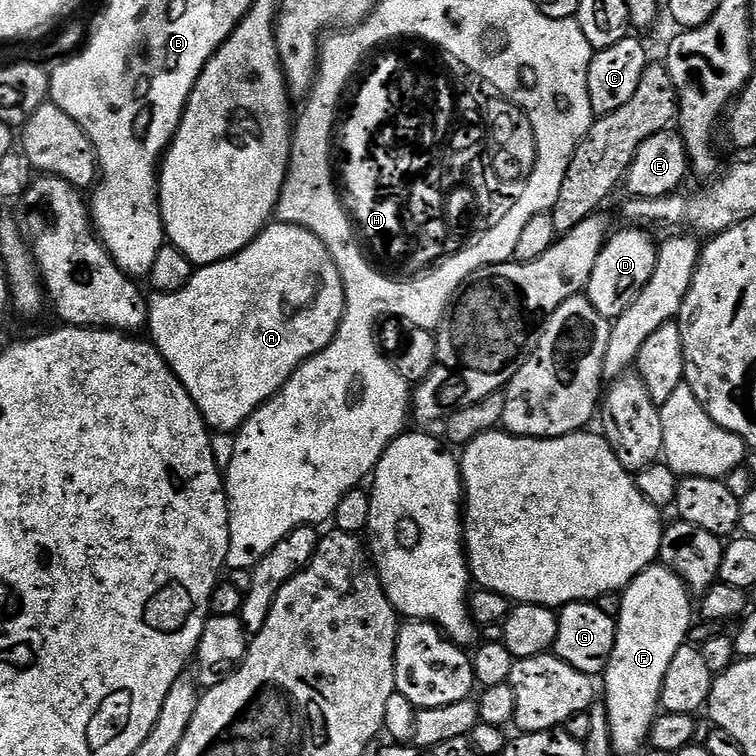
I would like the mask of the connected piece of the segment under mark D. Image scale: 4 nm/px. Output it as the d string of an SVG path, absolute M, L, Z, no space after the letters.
M624 226L621 232L613 231L604 242L604 249L598 254L598 262L594 262L594 270L588 279L586 295L589 302L602 314L609 322L617 320L642 294L642 286L650 282L650 274L654 274L656 265L657 241L652 241L647 236L645 229L640 226Z

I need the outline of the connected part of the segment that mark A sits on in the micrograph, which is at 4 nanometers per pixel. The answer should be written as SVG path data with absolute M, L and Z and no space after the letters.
M272 222L256 235L254 242L250 242L250 246L246 246L238 254L213 264L197 267L193 271L190 282L186 282L186 286L182 286L182 290L155 293L148 300L146 332L149 332L147 335L150 337L151 343L155 344L156 349L162 354L162 358L170 366L172 373L180 379L182 386L198 406L198 410L204 416L204 423L208 425L209 429L216 431L217 428L220 432L232 434L248 421L250 414L254 414L254 410L261 408L296 373L302 362L306 362L312 356L317 356L326 346L330 346L344 317L345 302L346 294L342 286L340 271L324 243L302 226Z

